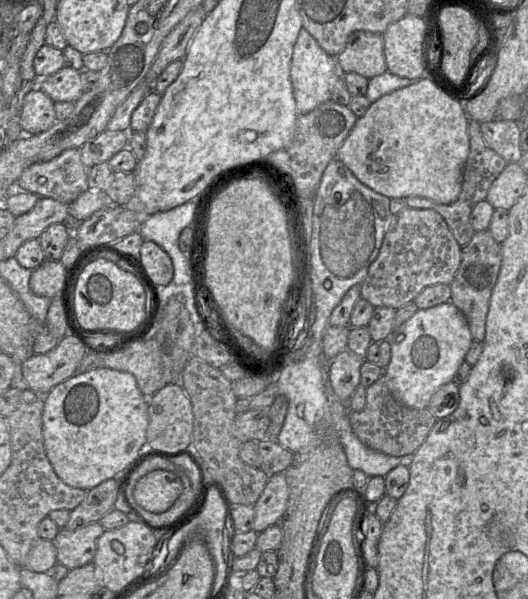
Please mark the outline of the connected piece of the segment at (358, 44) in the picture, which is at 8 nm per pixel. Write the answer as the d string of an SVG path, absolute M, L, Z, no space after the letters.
M362 30L353 32L344 50L335 59L340 73L357 73L371 79L387 71L382 34Z

